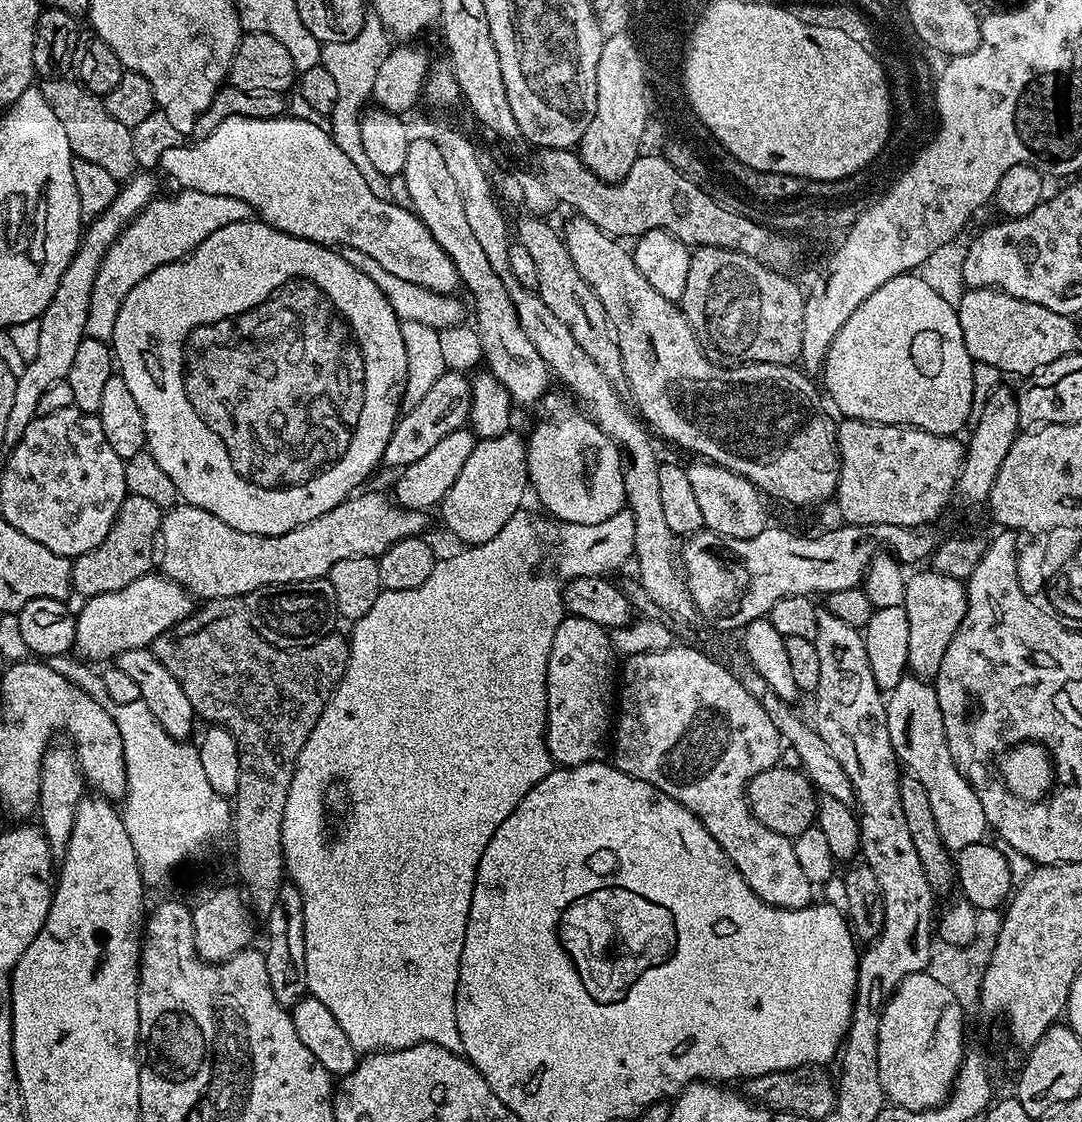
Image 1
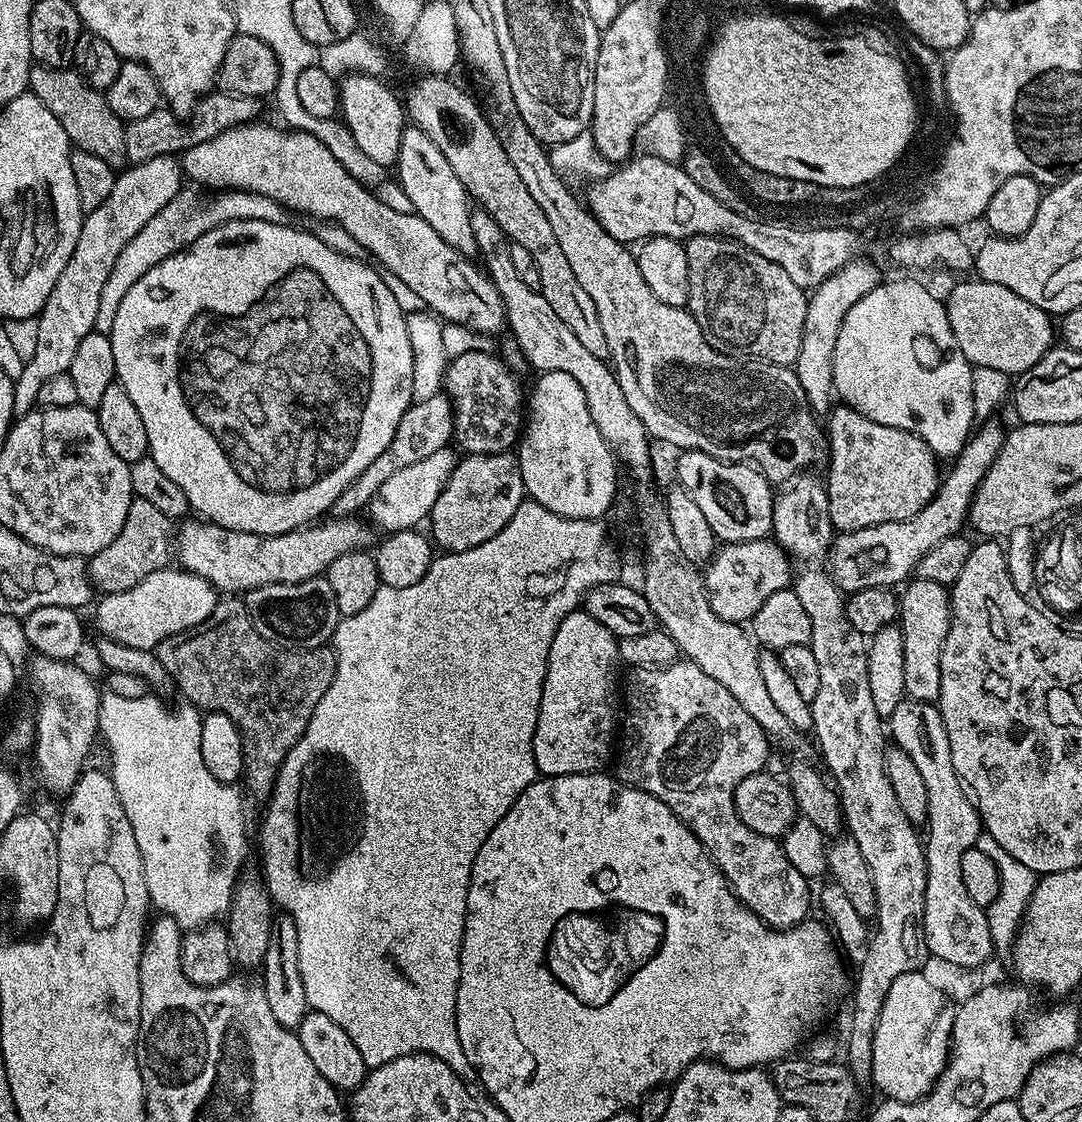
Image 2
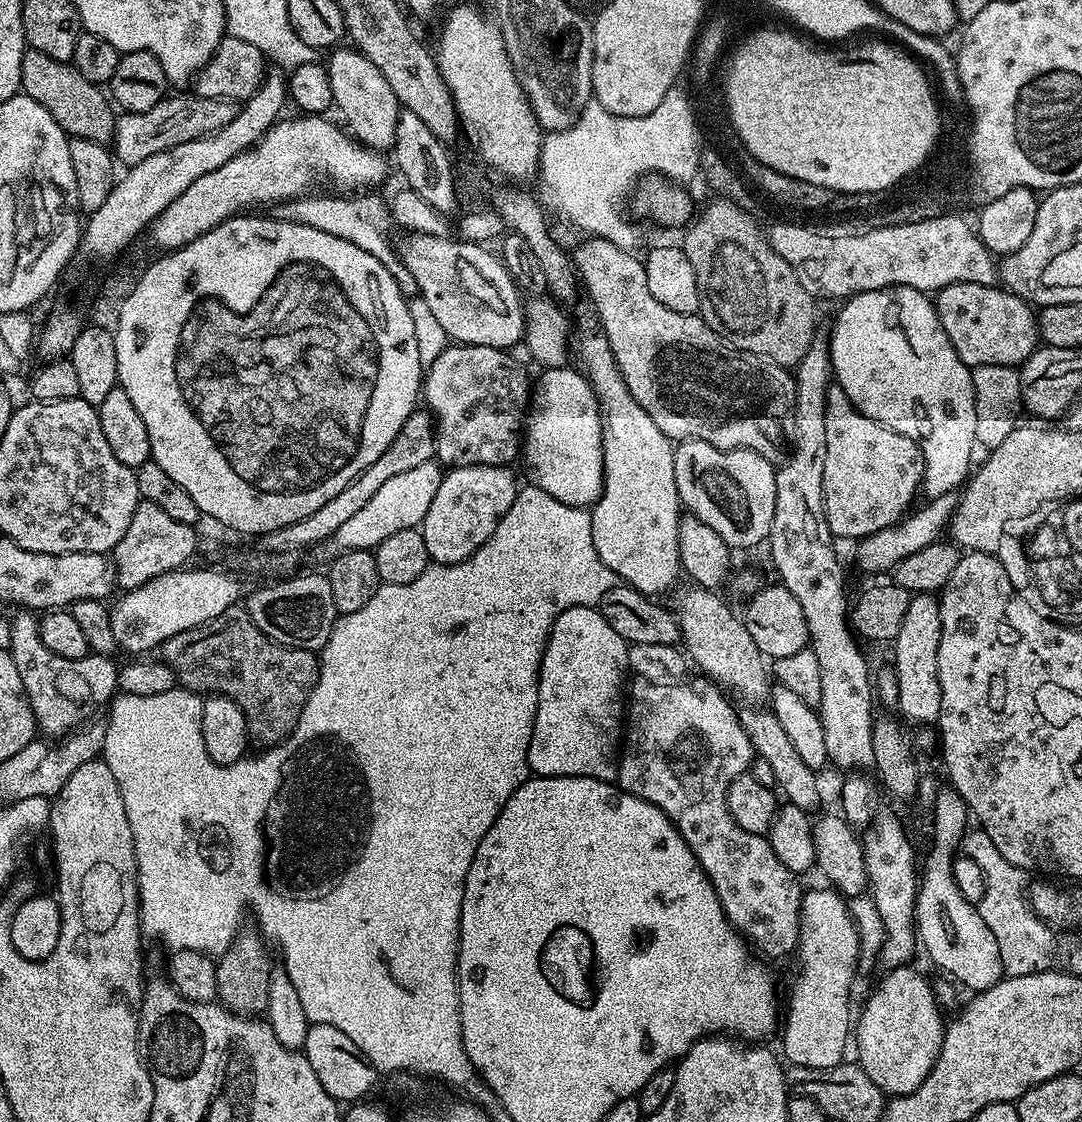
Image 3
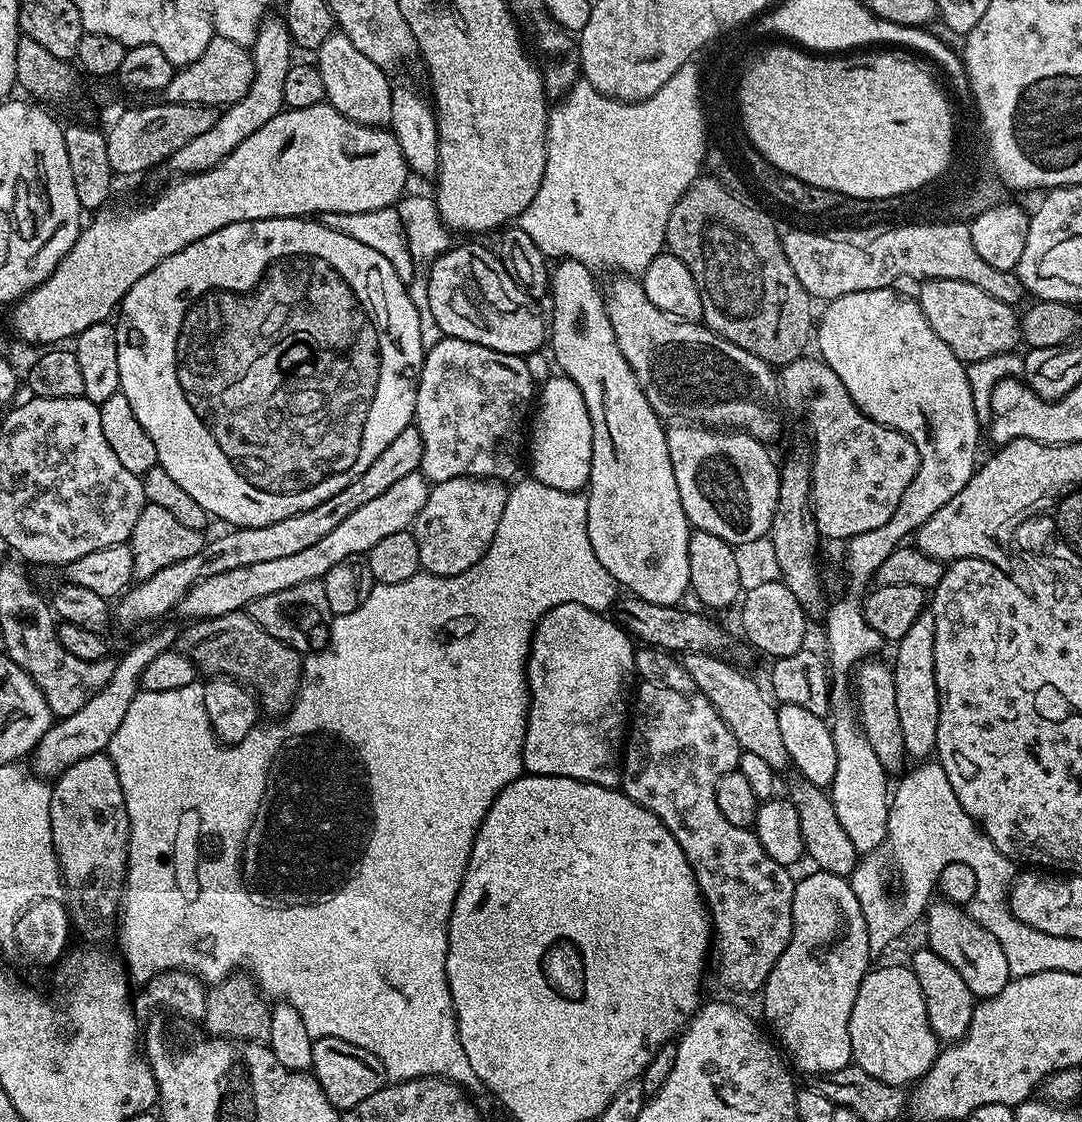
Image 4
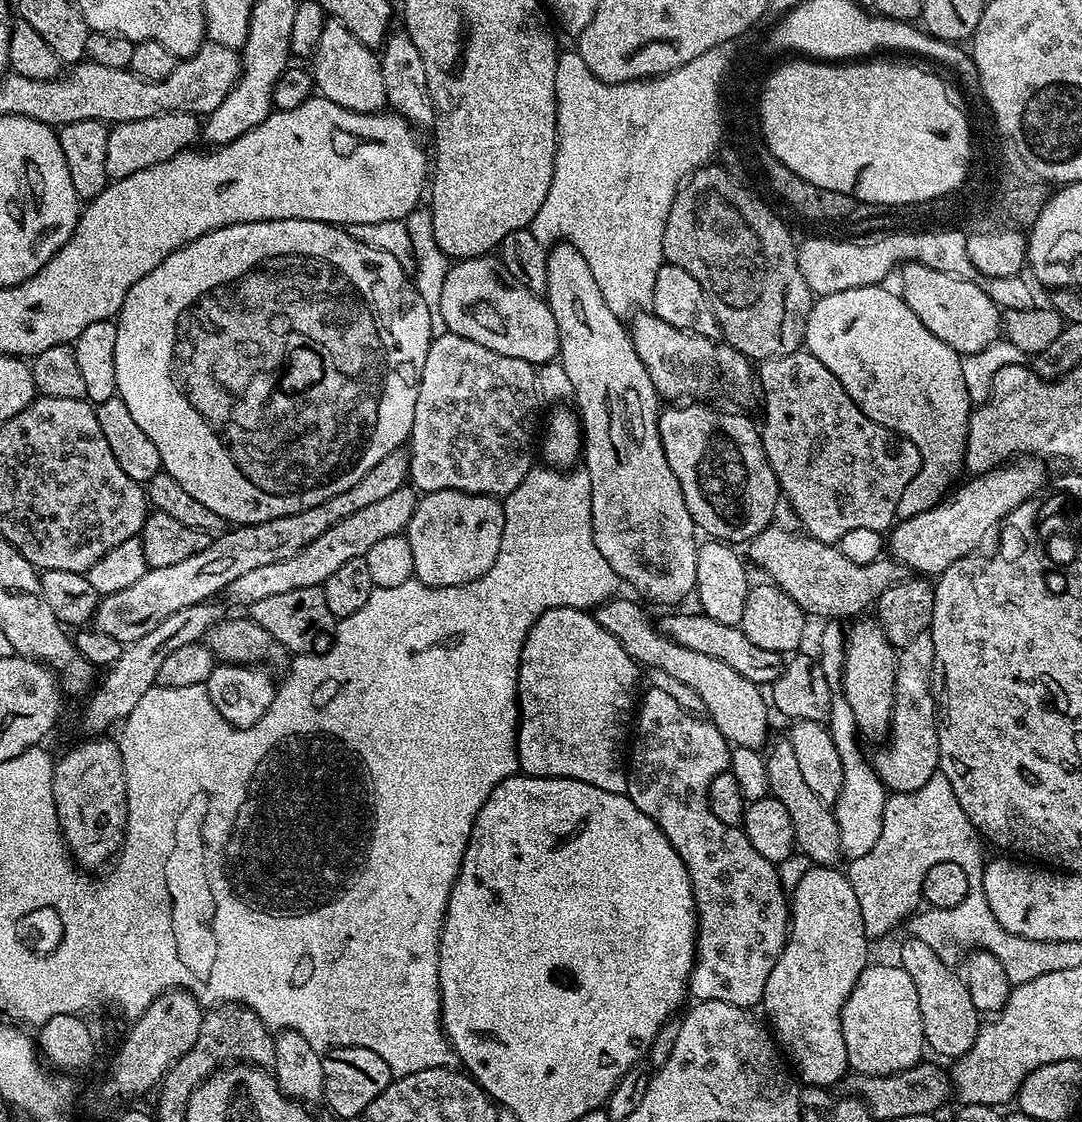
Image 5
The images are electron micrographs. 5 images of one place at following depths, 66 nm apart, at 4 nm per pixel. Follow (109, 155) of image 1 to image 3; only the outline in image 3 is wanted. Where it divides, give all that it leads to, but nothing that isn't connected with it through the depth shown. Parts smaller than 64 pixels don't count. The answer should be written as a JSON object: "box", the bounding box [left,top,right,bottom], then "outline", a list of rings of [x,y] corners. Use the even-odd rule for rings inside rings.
{"box":[20,48,117,145],"outline":[[[28,48],[22,58],[20,86],[23,95],[34,98],[38,106],[50,110],[50,118],[62,126],[68,137],[90,138],[90,142],[111,145],[116,129],[117,113],[114,105],[99,84],[92,84],[67,60],[55,60],[50,54]]]}

